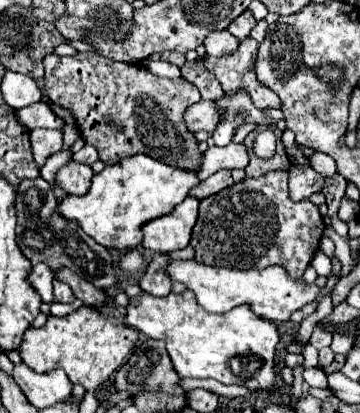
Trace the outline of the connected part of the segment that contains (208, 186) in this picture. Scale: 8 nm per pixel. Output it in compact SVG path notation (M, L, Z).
M218 170L216 174L212 174L204 182L200 182L196 188L192 188L190 194L196 196L198 200L202 200L202 198L208 198L208 196L212 196L212 194L216 194L216 192L232 186L232 184L234 184L234 180L232 180L230 170Z

